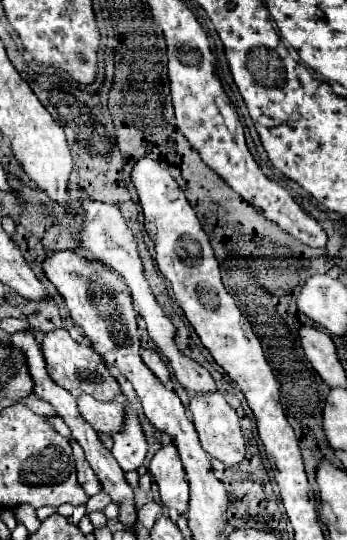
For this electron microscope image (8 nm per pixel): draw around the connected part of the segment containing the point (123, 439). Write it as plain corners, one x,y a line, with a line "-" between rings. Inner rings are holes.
126,405
126,425
124,431
114,437
112,455
124,471
138,471
146,459
146,451
148,443
142,433
140,419
136,411
130,405

